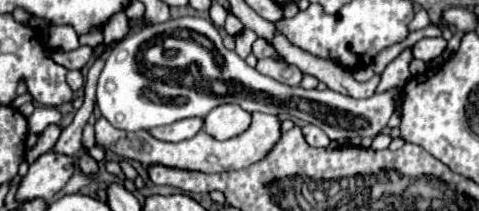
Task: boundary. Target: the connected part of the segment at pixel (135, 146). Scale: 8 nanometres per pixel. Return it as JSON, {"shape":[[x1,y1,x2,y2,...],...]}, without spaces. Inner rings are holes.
{"shape":[[253,113,251,127,237,137,219,141,211,137,209,133,199,131,193,139,167,143,167,141,159,141,151,137,147,131,129,133,129,131,117,129,105,117,101,117,95,123,95,139,103,149,111,149,113,153,125,159,135,159,145,167,161,163,167,167,179,167,179,169,191,169,191,171,203,171,203,173,223,173,223,171,233,171,233,169,245,169,257,161,263,161,281,139,281,119,267,113]]}

